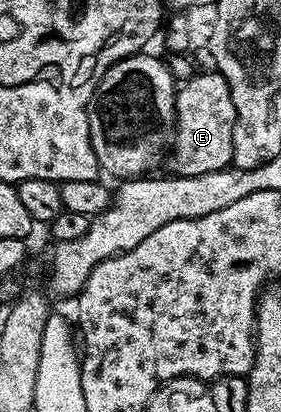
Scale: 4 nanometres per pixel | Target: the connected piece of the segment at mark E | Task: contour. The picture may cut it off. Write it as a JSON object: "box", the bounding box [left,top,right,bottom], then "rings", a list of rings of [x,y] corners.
{"box":[172,73,236,176],"rings":[[[195,73],[194,76],[183,81],[176,90],[176,137],[172,143],[172,155],[174,154],[174,170],[175,175],[183,174],[184,176],[200,176],[204,172],[216,172],[217,170],[225,170],[233,163],[234,160],[234,125],[236,124],[236,108],[232,104],[232,92],[228,80],[224,80],[224,76],[220,73]]]}

